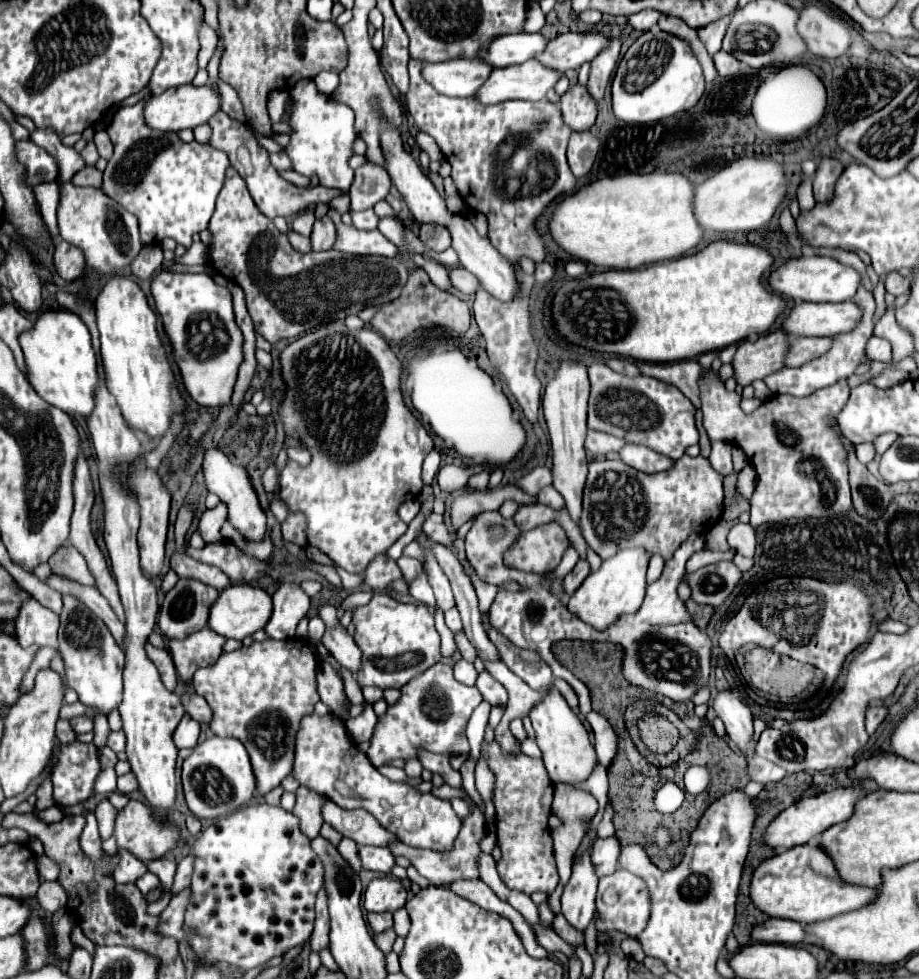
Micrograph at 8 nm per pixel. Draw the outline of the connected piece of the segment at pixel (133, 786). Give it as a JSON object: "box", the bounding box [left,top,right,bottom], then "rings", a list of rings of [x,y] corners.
{"box":[118,773,138,793],"rings":[[[126,773],[126,775],[122,775],[122,777],[118,777],[118,791],[120,793],[132,793],[132,791],[136,791],[138,789],[138,783],[136,783],[136,779],[132,777],[132,773]]]}

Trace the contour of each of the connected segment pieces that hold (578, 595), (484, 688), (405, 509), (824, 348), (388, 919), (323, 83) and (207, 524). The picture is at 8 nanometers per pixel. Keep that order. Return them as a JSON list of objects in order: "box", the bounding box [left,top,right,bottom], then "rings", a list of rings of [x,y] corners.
[{"box":[568,547,650,631],"rings":[[[628,547],[620,549],[614,557],[604,559],[598,571],[592,571],[584,583],[576,589],[570,597],[568,607],[578,615],[582,621],[592,623],[598,631],[604,631],[618,615],[638,611],[646,593],[646,569],[648,569],[650,555],[644,547]]]},{"box":[476,671,508,707],"rings":[[[482,671],[478,675],[476,687],[478,687],[478,691],[482,693],[482,697],[490,705],[494,705],[494,707],[506,707],[508,705],[508,693],[506,693],[506,689],[488,671]]]},{"box":[398,499,420,523],"rings":[[[414,499],[414,501],[406,501],[398,507],[398,517],[404,521],[404,523],[410,523],[420,511],[420,503]]]},{"box":[786,337,834,367],"rings":[[[798,337],[794,339],[794,349],[786,357],[786,367],[800,367],[816,357],[822,357],[830,351],[834,339],[832,337]]]},{"box":[366,913,392,933],"rings":[[[368,913],[366,919],[368,919],[374,933],[382,933],[382,931],[392,927],[392,913],[382,913],[382,915],[380,913]]]},{"box":[314,71,340,93],"rings":[[[322,71],[314,77],[314,83],[318,83],[320,91],[330,91],[332,93],[340,85],[340,77],[334,71]]]},{"box":[198,503,226,545],"rings":[[[220,503],[216,509],[206,509],[202,519],[200,519],[200,525],[198,525],[198,531],[204,539],[206,545],[212,545],[212,543],[218,543],[218,539],[222,539],[220,535],[220,529],[226,521],[226,505]]]}]

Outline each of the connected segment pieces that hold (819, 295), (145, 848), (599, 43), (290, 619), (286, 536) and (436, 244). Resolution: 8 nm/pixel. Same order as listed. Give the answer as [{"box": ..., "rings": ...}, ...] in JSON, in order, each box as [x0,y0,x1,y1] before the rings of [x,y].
[{"box":[768,255,864,303],"rings":[[[804,255],[798,259],[788,261],[786,265],[782,265],[780,269],[776,269],[770,279],[768,279],[770,287],[784,295],[790,297],[794,301],[822,301],[822,303],[842,303],[842,301],[850,301],[854,299],[856,291],[864,285],[862,275],[854,269],[854,267],[846,267],[836,259],[830,257],[814,257],[814,255]]]},{"box":[114,799,178,863],"rings":[[[132,799],[116,815],[114,839],[118,849],[132,853],[142,863],[150,863],[174,849],[178,829],[172,823],[154,823],[150,807]]]},{"box":[538,31,610,71],"rings":[[[586,31],[586,33],[564,33],[552,39],[538,61],[546,63],[548,67],[556,67],[556,71],[570,71],[578,69],[582,63],[594,61],[602,49],[610,45],[610,35],[602,31]]]},{"box":[264,583,310,639],"rings":[[[286,583],[272,595],[272,603],[272,617],[264,627],[268,639],[294,639],[298,621],[310,609],[310,597],[298,585]]]},{"box":[282,515,306,547],"rings":[[[288,515],[288,519],[284,521],[282,525],[282,539],[288,541],[288,543],[296,543],[300,547],[306,545],[306,533],[304,533],[304,519],[302,515],[294,517],[294,515]]]},{"box":[420,223,452,251],"rings":[[[424,223],[424,225],[420,225],[420,241],[432,251],[446,251],[452,243],[452,237],[444,225]]]}]

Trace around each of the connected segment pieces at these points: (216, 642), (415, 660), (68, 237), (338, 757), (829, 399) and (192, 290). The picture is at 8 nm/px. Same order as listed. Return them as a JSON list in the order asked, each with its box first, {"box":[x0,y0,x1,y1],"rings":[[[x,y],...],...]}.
[{"box":[168,629,226,681],"rings":[[[200,629],[186,639],[168,639],[168,651],[172,653],[176,671],[182,675],[184,681],[188,681],[192,679],[196,669],[216,663],[222,653],[224,641],[226,639],[222,639],[222,635]]]},{"box":[352,591,440,689],"rings":[[[376,591],[368,605],[354,609],[352,623],[356,625],[356,645],[362,649],[362,665],[356,673],[360,687],[372,685],[380,689],[402,689],[410,679],[440,661],[440,637],[434,627],[434,615],[424,603],[402,603],[392,595],[382,595]]]},{"box":[58,183,142,277],"rings":[[[72,183],[60,187],[58,227],[64,241],[86,251],[86,265],[102,277],[122,275],[122,271],[128,271],[142,249],[138,219],[126,209],[118,207],[118,203],[114,203],[110,197],[102,195],[102,191],[96,187],[76,187]]]},{"box":[292,713,462,853],"rings":[[[310,713],[302,717],[296,733],[292,777],[300,785],[338,803],[342,809],[366,809],[384,829],[410,847],[432,849],[438,853],[454,849],[462,819],[454,813],[450,801],[434,797],[432,793],[422,793],[416,785],[384,777],[368,755],[356,747],[346,723],[334,713]]]},{"box":[700,369,850,527],"rings":[[[704,369],[700,377],[700,401],[704,413],[704,429],[710,441],[728,441],[738,443],[738,447],[746,453],[746,457],[754,463],[758,473],[758,485],[750,499],[750,525],[758,527],[762,523],[776,523],[786,519],[802,519],[802,517],[834,517],[850,509],[850,485],[848,485],[848,451],[842,443],[842,435],[832,423],[838,419],[838,411],[846,405],[850,389],[846,381],[834,383],[834,387],[824,387],[808,397],[794,395],[774,395],[764,401],[754,417],[748,417],[740,409],[740,395],[736,391],[728,391],[724,381],[718,377],[714,369]]]},{"box":[152,271,242,407],"rings":[[[162,271],[152,279],[152,297],[158,313],[162,315],[164,329],[170,337],[174,359],[184,377],[184,385],[190,397],[202,407],[222,407],[230,403],[238,367],[242,363],[242,333],[234,321],[232,295],[226,287],[220,287],[206,273],[170,273]]]}]

